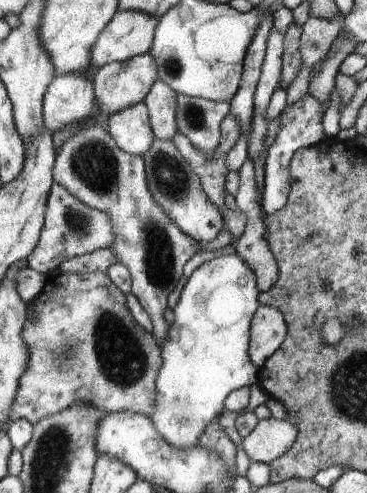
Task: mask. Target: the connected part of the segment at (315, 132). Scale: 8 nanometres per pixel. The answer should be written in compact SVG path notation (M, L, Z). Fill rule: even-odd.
M307 94L297 102L289 105L281 115L280 132L268 149L267 160L264 164L264 184L261 208L266 214L279 212L288 202L290 191L290 160L299 148L315 146L321 142L326 134L321 122L327 106L321 106L315 98Z

